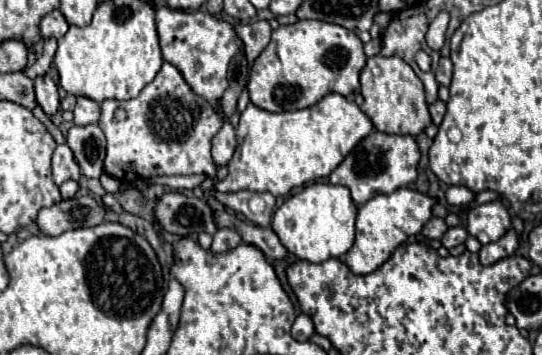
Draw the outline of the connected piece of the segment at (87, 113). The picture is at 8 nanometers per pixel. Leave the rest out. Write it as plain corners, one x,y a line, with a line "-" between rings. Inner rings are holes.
78,97
74,107
74,123
90,125
90,123
98,123
98,119
100,119
100,105
88,97

